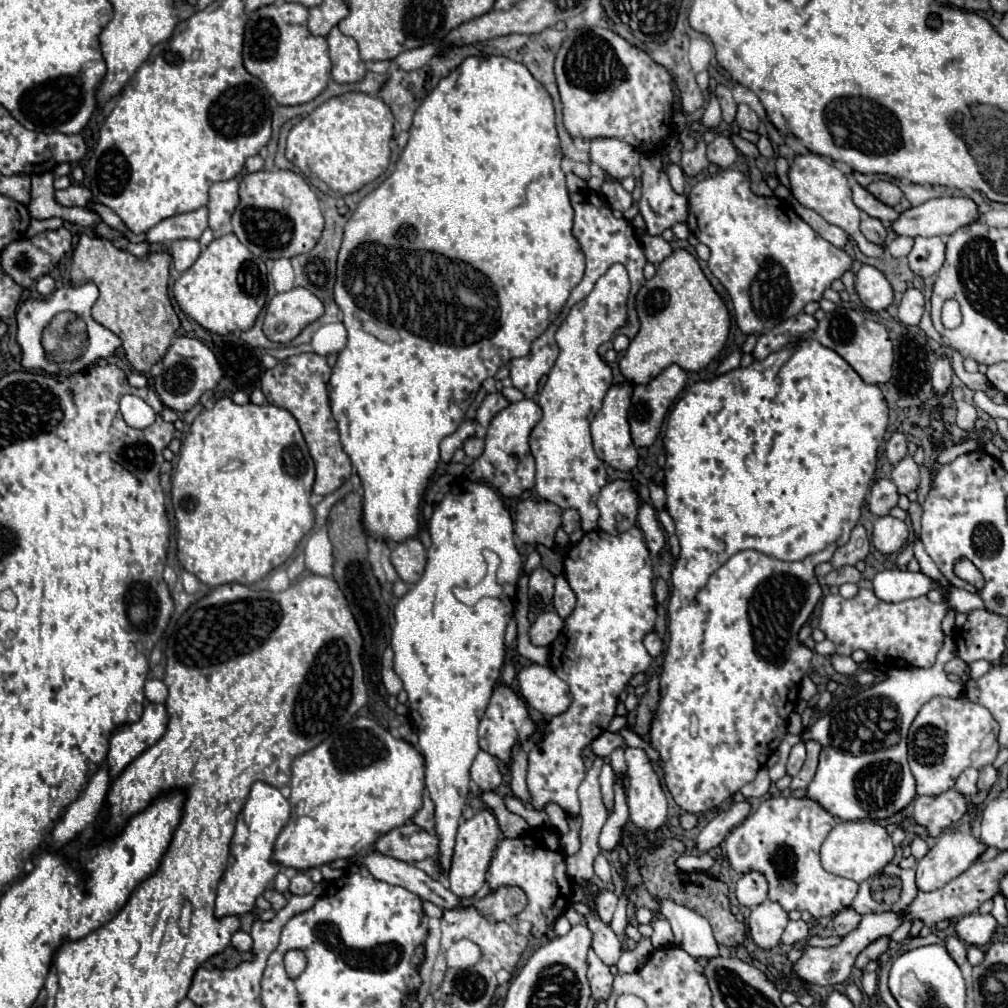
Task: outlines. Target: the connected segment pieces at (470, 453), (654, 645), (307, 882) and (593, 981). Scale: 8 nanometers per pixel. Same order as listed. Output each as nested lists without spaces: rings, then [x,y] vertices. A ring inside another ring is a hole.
[[[470,436],[466,442],[464,442],[464,452],[468,458],[478,458],[484,450],[484,440],[478,438],[478,436]]]
[[[648,632],[644,636],[644,646],[650,652],[650,656],[658,656],[660,650],[662,650],[662,640],[660,640],[660,636],[656,632]]]
[[[298,872],[290,880],[290,892],[292,894],[308,894],[308,892],[312,892],[312,888],[314,888],[314,882],[306,872]]]
[[[594,950],[588,952],[588,982],[592,988],[592,998],[596,1002],[608,1000],[608,996],[612,994],[614,974],[610,972],[610,968],[606,964],[600,962],[600,958],[594,954]]]

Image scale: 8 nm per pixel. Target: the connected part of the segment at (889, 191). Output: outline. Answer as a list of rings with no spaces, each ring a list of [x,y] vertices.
[[[876,180],[876,182],[872,182],[872,184],[868,186],[868,190],[870,190],[880,202],[884,202],[884,204],[888,204],[888,206],[898,206],[898,202],[900,202],[900,198],[902,198],[902,190],[900,190],[896,184],[888,182],[888,180]]]

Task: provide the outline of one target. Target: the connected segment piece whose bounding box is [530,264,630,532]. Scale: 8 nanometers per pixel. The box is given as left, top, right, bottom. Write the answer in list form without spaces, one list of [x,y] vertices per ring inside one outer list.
[[[614,264],[604,276],[600,276],[594,290],[570,310],[568,318],[556,332],[560,354],[538,396],[544,416],[530,434],[530,450],[536,460],[536,492],[564,510],[578,510],[584,532],[598,528],[596,498],[606,486],[606,465],[596,458],[590,438],[590,420],[600,410],[612,384],[612,370],[606,360],[598,356],[598,346],[610,340],[612,334],[624,326],[628,292],[630,282],[626,268]]]

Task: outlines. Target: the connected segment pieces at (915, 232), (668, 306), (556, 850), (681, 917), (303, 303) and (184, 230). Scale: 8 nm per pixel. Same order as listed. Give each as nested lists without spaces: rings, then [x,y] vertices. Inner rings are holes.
[[[966,196],[934,198],[920,206],[908,208],[892,222],[892,230],[900,236],[950,236],[962,226],[968,226],[980,218],[980,210],[974,200]]]
[[[674,250],[658,266],[656,276],[646,280],[644,288],[636,294],[636,312],[640,320],[640,332],[632,338],[628,350],[620,358],[620,372],[626,376],[626,380],[634,384],[648,384],[670,364],[678,364],[686,372],[706,368],[712,362],[712,358],[718,356],[718,352],[724,348],[724,342],[730,332],[730,316],[722,298],[716,294],[716,290],[700,270],[696,258],[686,250]]]
[[[530,828],[518,838],[504,838],[496,846],[496,854],[490,860],[486,884],[490,892],[496,892],[500,886],[520,886],[528,898],[524,912],[516,914],[516,920],[530,922],[530,934],[542,938],[546,930],[556,922],[556,918],[568,908],[572,898],[572,880],[566,872],[566,856],[560,852],[560,836],[552,828]]]
[[[662,900],[660,906],[662,906],[660,914],[668,918],[672,932],[676,936],[676,946],[682,948],[684,942],[684,950],[694,958],[712,960],[720,956],[720,946],[714,940],[712,928],[706,922],[706,918],[702,918],[700,914],[686,906],[674,904],[672,900]]]
[[[292,288],[270,300],[262,330],[268,340],[288,344],[302,328],[318,320],[322,314],[324,306],[310,290]]]
[[[202,206],[194,212],[184,212],[170,216],[146,232],[146,242],[174,242],[182,238],[198,240],[200,234],[208,228],[208,208]]]

